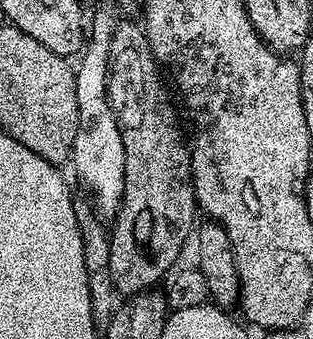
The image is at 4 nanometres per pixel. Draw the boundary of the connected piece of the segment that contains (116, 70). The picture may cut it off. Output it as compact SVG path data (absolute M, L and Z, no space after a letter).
M120 21L116 25L109 42L107 68L107 100L125 148L124 194L119 211L113 217L115 225L112 223L109 228L109 274L113 278L116 293L123 298L154 289L158 285L155 283L178 262L183 243L190 236L192 239L197 224L197 205L191 181L191 149L185 136L183 140L175 108L171 105L171 96L159 77L161 68L155 63L155 55L147 44L147 33L136 24Z

